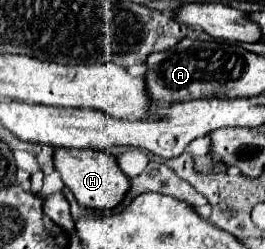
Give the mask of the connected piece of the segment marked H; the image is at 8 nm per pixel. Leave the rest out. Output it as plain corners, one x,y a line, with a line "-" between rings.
59,147
55,149
55,169
61,173
63,183
71,189
75,195
77,203
85,209
115,209
127,195
131,183
119,169
115,157
103,153
103,151
93,151
93,149
65,149

